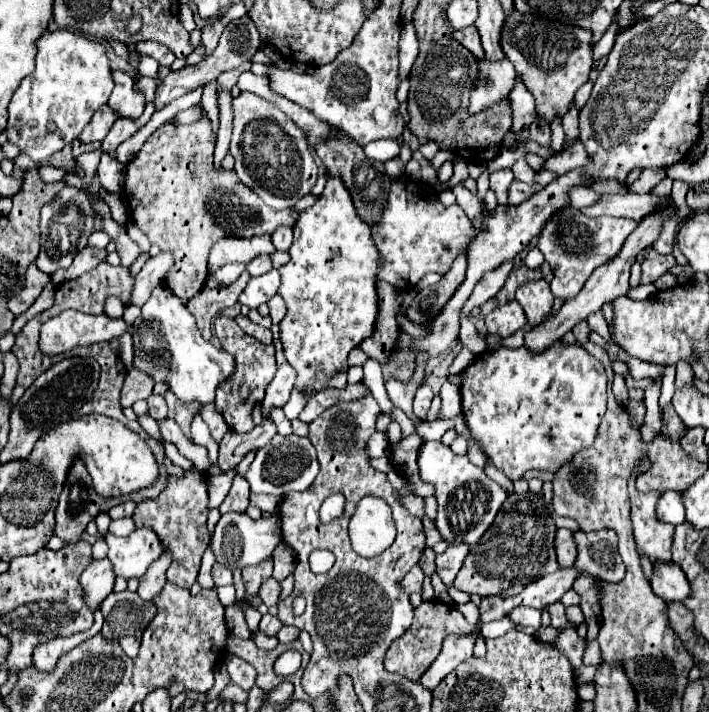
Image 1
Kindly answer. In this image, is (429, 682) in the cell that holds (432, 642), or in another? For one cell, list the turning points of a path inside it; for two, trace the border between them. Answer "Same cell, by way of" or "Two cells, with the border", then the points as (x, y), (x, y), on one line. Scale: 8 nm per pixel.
Two cells, with the border (418, 681), (420, 676), (425, 674), (425, 671), (432, 665), (432, 662), (440, 655), (443, 641), (447, 637), (476, 636)

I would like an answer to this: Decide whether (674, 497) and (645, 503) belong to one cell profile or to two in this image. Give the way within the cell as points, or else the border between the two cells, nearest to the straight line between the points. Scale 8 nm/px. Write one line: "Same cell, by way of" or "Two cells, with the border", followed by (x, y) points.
Two cells, with the border (660, 493), (660, 499), (657, 499), (655, 513), (657, 521), (668, 523), (669, 525), (675, 527)

